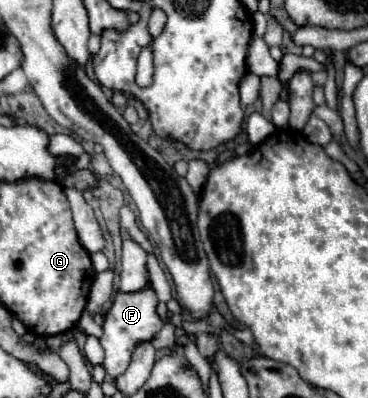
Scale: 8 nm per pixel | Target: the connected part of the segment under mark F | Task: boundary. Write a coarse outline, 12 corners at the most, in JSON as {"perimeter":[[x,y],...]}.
{"perimeter":[[151,284],[115,292],[105,314],[103,366],[117,378],[135,346],[163,328]]}

